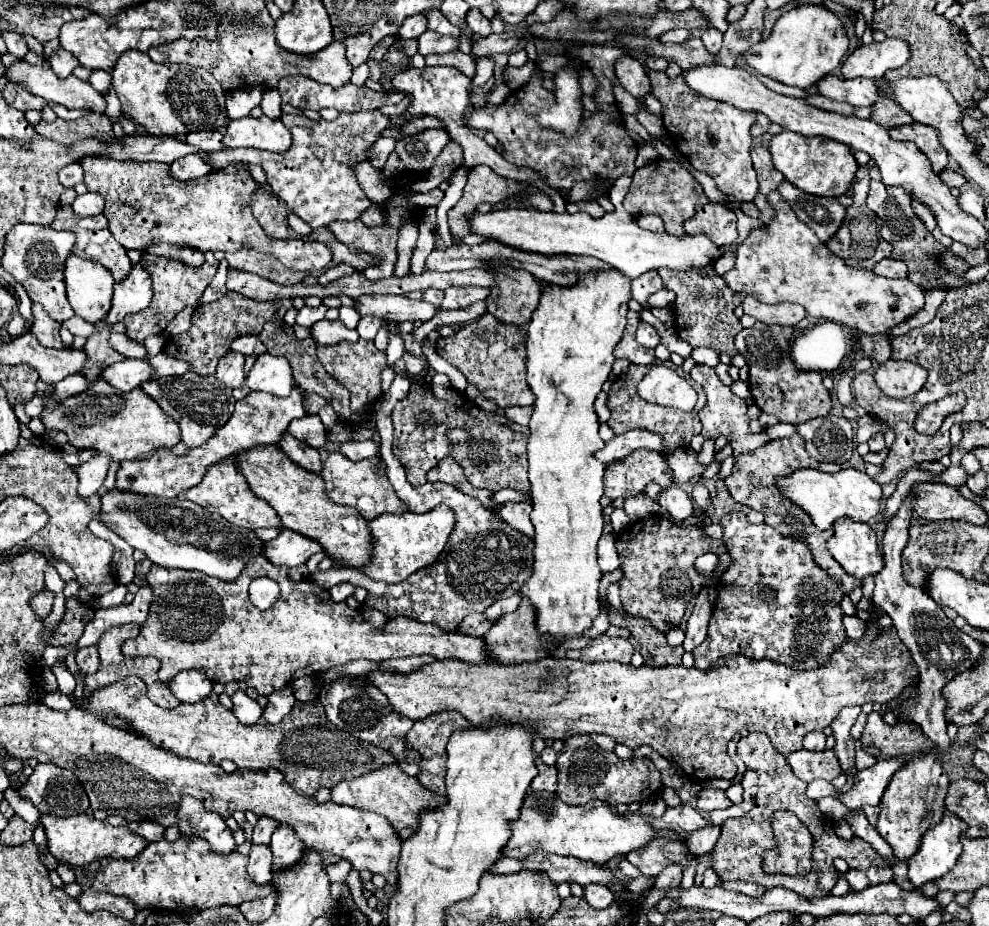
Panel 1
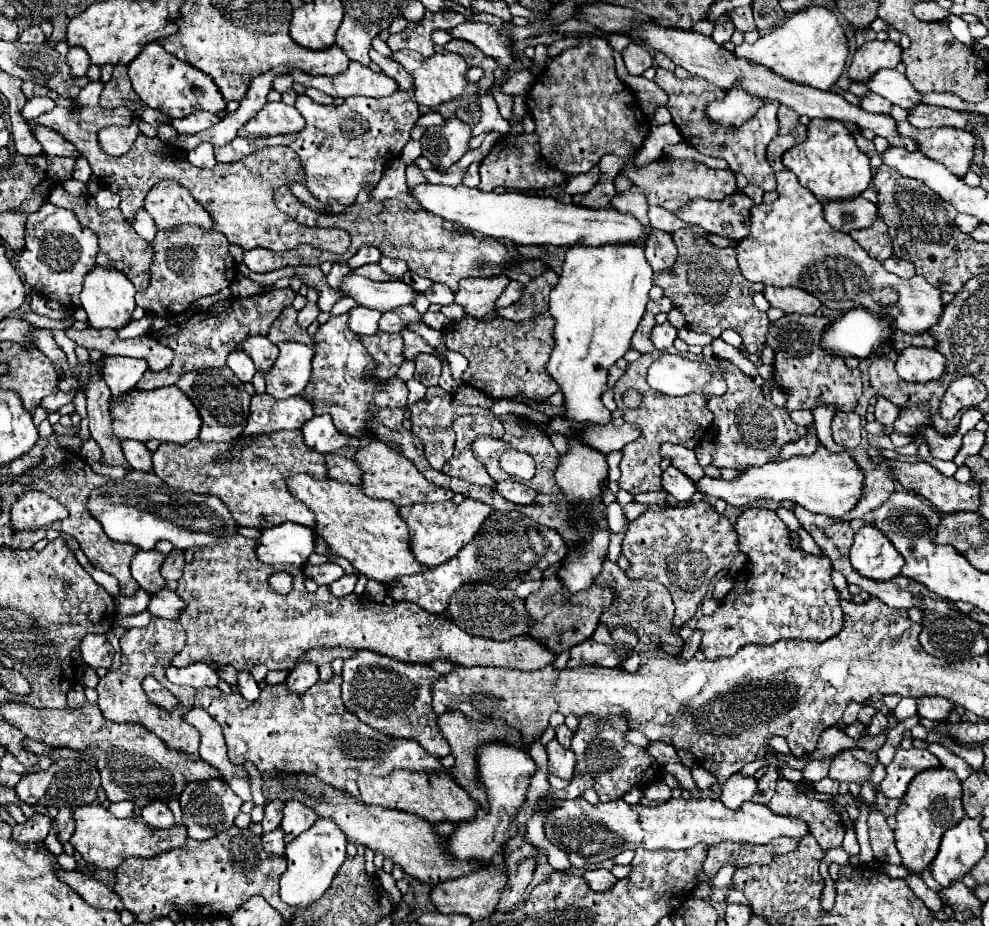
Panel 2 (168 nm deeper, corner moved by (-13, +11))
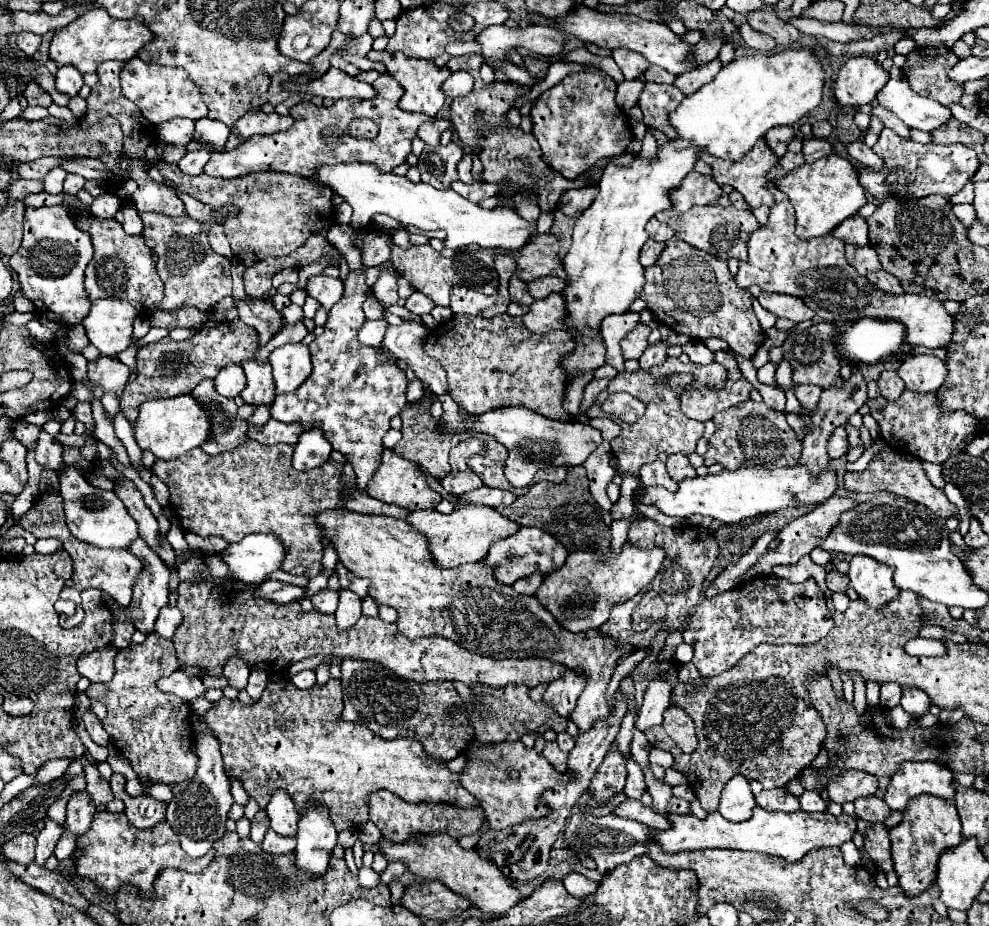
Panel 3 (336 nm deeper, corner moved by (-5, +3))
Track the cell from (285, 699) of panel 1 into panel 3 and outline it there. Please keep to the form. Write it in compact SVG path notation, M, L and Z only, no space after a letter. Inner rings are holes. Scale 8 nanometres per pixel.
M300 671L292 677L292 683L298 689L310 689L310 687L316 685L316 675L314 675L314 671Z

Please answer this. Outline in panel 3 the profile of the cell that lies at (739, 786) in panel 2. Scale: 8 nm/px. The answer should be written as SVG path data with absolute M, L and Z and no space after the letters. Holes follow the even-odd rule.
M736 775L732 777L720 797L720 807L718 811L722 813L724 819L728 821L744 821L752 817L752 809L756 807L756 799L754 793L746 781L744 775Z

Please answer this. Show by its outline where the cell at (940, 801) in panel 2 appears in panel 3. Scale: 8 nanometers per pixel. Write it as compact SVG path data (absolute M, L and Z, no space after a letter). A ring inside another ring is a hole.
M920 795L908 803L904 819L900 825L890 829L890 841L892 841L892 861L894 871L898 873L904 895L920 895L924 889L928 889L936 879L936 863L948 847L956 847L962 841L960 833L960 819L956 813L954 803L948 803L946 799L938 799L934 795Z

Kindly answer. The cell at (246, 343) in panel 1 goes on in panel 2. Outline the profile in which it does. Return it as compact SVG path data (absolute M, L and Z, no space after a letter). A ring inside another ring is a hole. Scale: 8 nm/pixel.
M252 335L252 339L246 339L242 343L242 349L252 357L256 369L264 373L274 365L278 357L278 347L264 335Z

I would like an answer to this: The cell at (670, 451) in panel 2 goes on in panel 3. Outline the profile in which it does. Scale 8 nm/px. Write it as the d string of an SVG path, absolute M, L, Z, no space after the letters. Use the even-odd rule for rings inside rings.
M670 455L668 463L666 463L666 469L670 473L670 477L674 481L682 481L682 479L688 479L688 477L696 477L696 471L694 467L688 463L688 457L684 455Z

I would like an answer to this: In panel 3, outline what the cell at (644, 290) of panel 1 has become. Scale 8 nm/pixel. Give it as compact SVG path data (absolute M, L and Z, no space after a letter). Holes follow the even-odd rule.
M648 239L640 251L640 265L642 267L652 267L656 263L656 259L660 257L660 253L664 251L664 243L658 243L658 241L652 241Z

